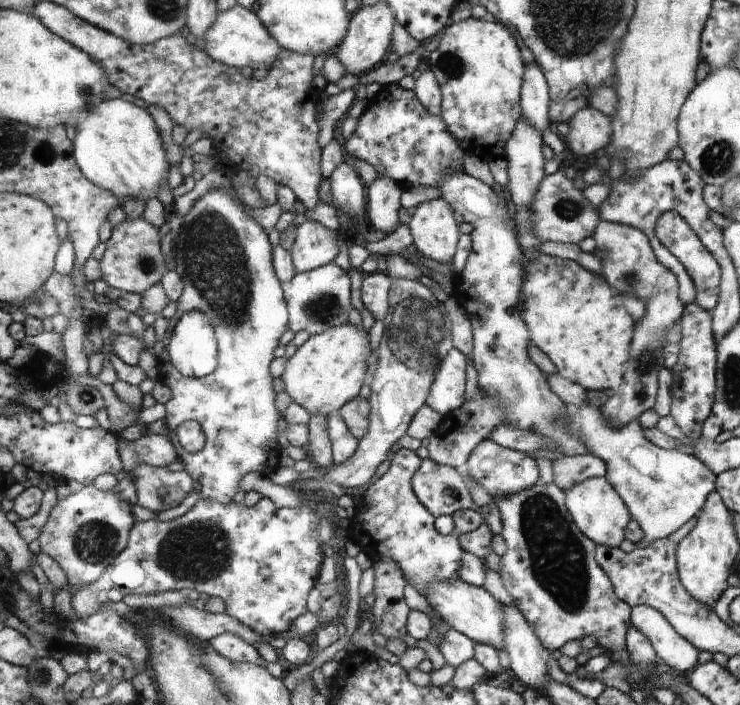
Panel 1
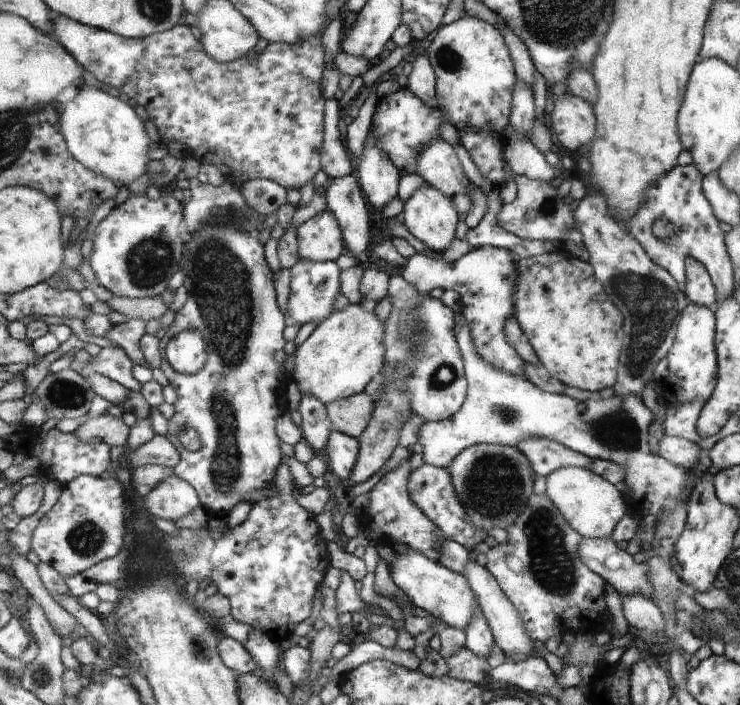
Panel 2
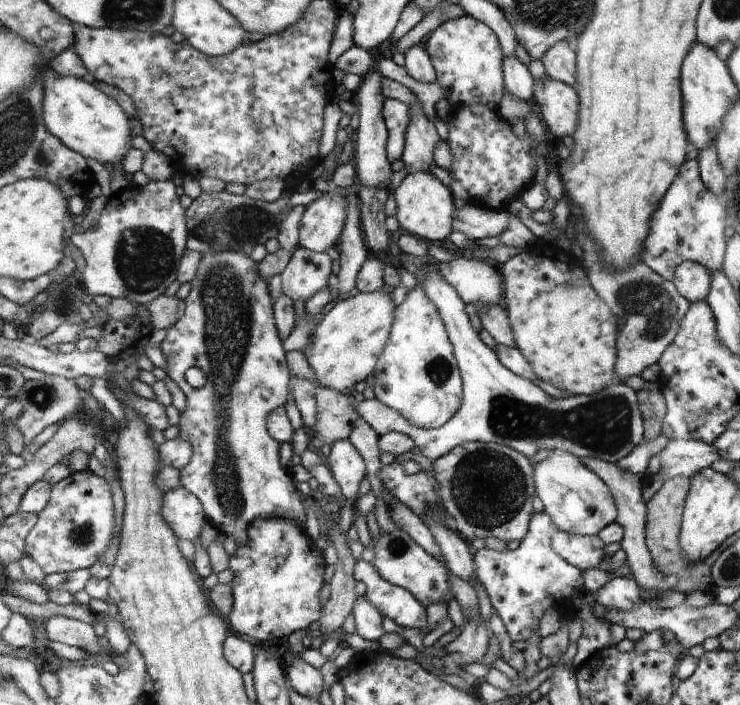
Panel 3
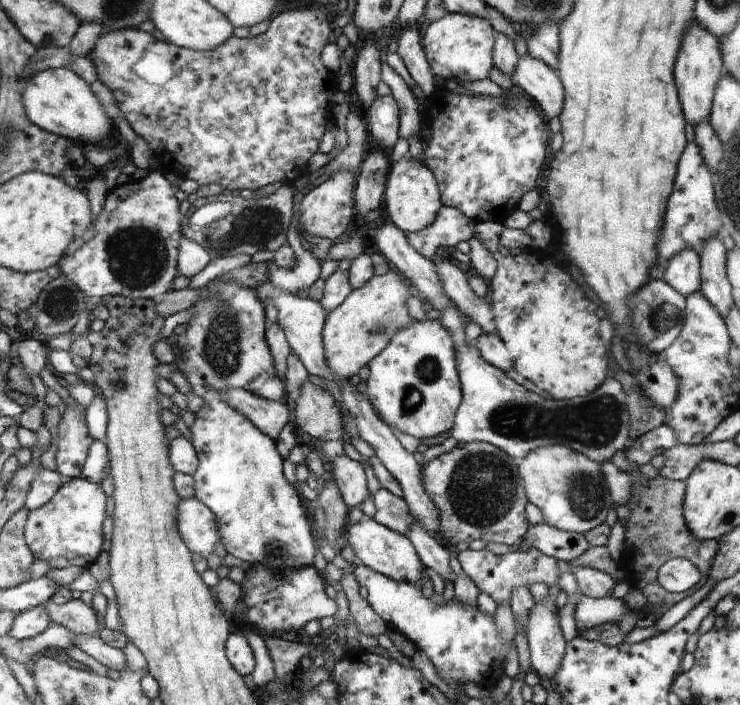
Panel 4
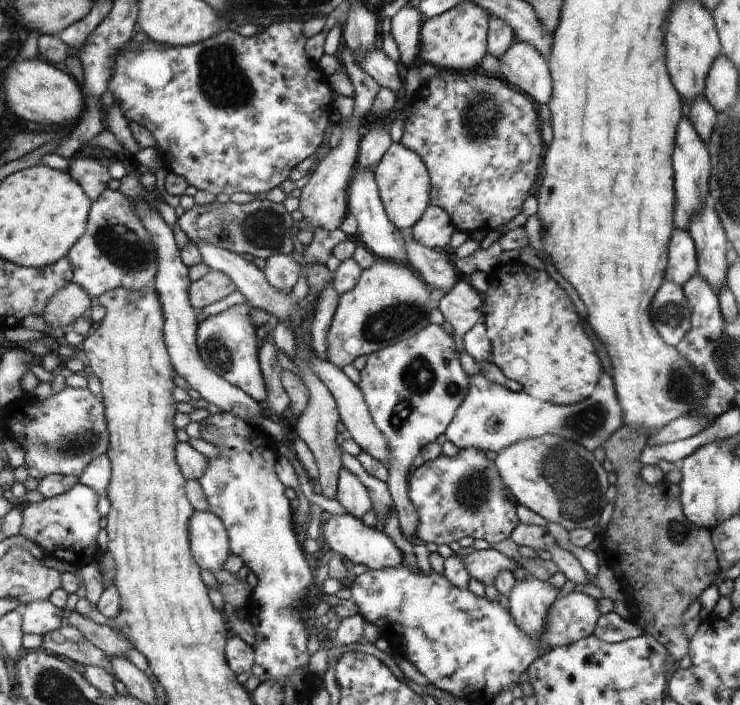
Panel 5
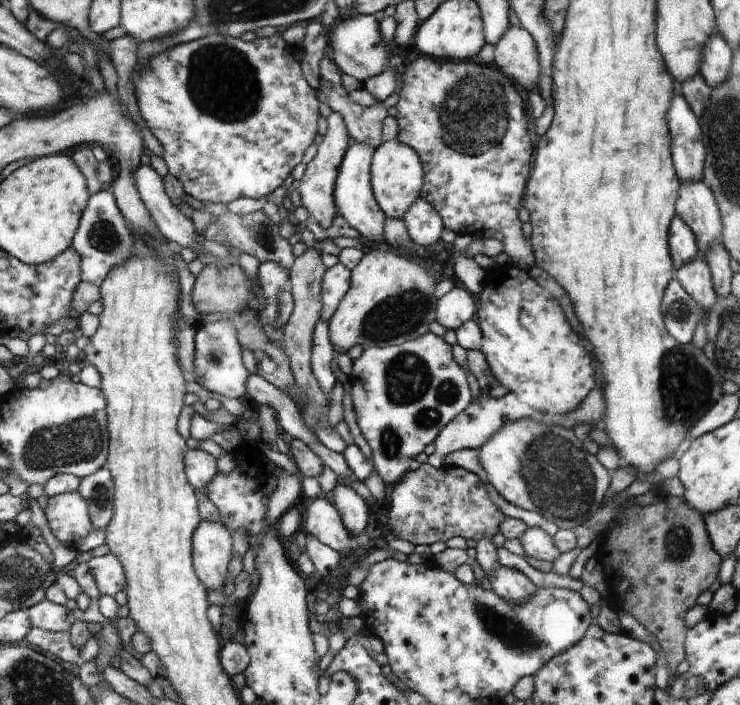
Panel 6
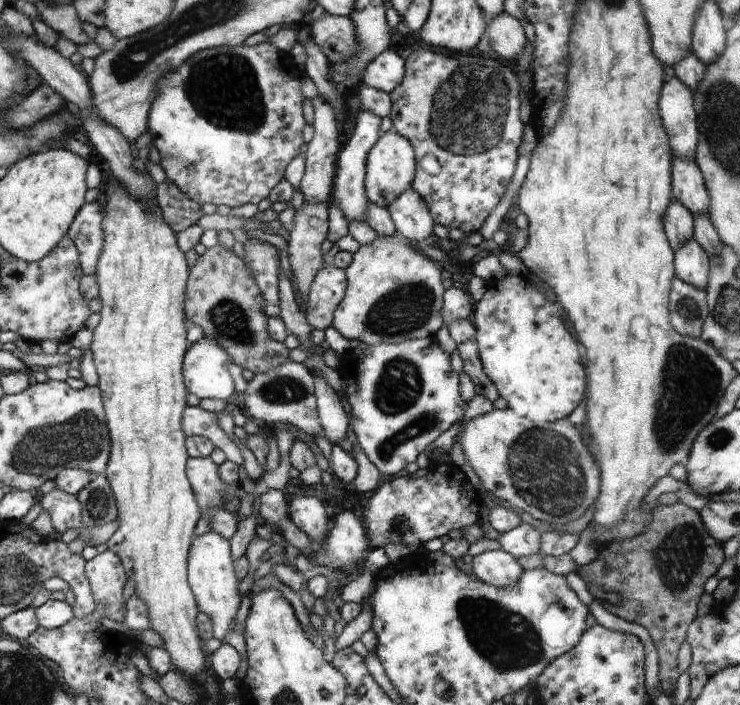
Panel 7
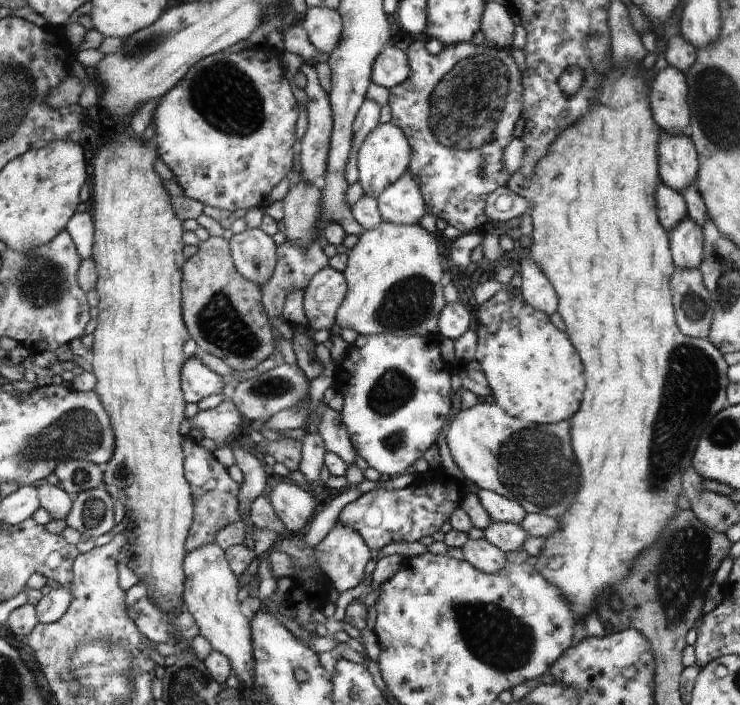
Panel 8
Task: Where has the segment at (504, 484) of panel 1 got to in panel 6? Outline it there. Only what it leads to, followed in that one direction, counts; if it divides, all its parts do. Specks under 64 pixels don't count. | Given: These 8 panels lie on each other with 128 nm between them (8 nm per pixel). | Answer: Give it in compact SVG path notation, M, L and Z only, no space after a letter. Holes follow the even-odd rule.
M422 463L418 469L405 474L401 481L390 487L388 524L394 535L399 539L412 542L414 545L430 546L434 542L446 542L454 536L472 538L476 541L481 538L492 539L494 534L501 530L501 524L508 517L494 505L484 485L476 473L462 467L443 464L438 468L433 467L430 463Z

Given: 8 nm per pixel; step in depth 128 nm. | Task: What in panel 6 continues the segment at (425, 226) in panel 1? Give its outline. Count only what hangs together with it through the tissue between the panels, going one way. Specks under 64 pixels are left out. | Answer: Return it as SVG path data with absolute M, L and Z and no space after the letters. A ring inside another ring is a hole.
M397 139L383 142L373 152L371 183L376 202L385 216L388 219L402 219L420 197L422 185L425 184L424 164L417 151L406 143Z

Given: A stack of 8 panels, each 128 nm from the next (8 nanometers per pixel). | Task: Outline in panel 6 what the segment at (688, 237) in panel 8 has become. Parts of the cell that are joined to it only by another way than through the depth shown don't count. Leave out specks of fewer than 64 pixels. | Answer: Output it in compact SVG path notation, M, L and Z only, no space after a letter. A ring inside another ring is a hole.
M696 256L693 261L677 268L676 278L702 306L706 306L706 316L709 315L710 309L714 306L717 294L714 292L712 275L707 262Z

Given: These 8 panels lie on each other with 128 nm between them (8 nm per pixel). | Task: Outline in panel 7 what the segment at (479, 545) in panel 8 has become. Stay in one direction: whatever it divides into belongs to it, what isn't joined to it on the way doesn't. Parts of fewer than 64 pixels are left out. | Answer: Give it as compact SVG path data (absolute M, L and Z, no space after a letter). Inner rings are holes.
M484 551L473 558L475 576L497 588L511 587L522 576L524 568L514 555L506 551Z

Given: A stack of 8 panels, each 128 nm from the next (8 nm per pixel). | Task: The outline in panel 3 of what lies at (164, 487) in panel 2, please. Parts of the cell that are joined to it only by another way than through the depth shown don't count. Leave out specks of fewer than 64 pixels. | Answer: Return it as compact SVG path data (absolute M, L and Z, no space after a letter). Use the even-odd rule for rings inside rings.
M183 487L165 492L163 515L173 534L190 542L200 538L202 527L208 520L197 496Z

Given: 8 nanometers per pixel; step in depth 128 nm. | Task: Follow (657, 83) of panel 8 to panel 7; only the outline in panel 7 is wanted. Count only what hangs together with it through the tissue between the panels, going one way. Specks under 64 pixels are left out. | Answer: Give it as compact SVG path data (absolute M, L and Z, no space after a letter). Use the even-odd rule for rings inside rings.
M671 74L666 81L666 90L662 90L662 118L666 118L666 134L670 134L670 146L674 146L674 154L679 159L694 159L700 131L696 120L696 101L693 92L676 76Z

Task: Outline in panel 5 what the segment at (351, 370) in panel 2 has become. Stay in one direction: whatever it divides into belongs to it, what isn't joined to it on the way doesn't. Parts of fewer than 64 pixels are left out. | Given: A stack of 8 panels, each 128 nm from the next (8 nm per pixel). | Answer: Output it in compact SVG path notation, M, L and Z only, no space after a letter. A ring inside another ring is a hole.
M378 259L370 268L363 270L352 290L339 296L339 305L326 335L327 359L342 369L352 364L358 356L376 353L387 346L405 341L425 328L432 308L434 306L430 300L430 292L426 290L426 283L420 280L410 268L406 268L406 264Z

